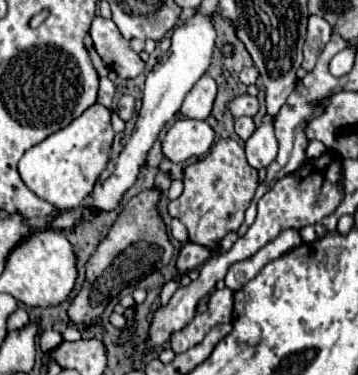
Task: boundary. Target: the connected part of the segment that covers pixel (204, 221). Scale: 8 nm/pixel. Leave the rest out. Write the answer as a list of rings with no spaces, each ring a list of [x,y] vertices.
[[[218,139],[204,159],[184,169],[182,183],[182,195],[168,205],[170,217],[176,217],[186,225],[190,241],[218,251],[220,239],[242,225],[244,211],[258,187],[258,171],[248,165],[244,149],[234,139]]]

